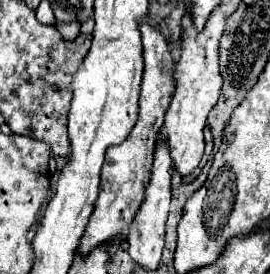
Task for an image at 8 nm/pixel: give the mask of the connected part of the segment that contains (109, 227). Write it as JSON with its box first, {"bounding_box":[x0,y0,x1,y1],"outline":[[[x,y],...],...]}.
{"bounding_box":[77,17,175,255],"outline":[[[143,17],[139,23],[141,39],[143,39],[143,55],[145,55],[145,69],[143,69],[143,81],[141,81],[141,93],[139,93],[139,119],[131,131],[131,135],[119,143],[107,149],[105,163],[101,169],[101,187],[99,197],[95,203],[95,209],[89,217],[89,223],[85,227],[85,235],[79,241],[77,253],[89,255],[95,247],[111,241],[115,235],[121,235],[131,225],[135,213],[139,211],[143,199],[145,199],[145,187],[143,187],[143,171],[151,167],[153,163],[153,149],[155,149],[155,131],[163,125],[165,111],[169,107],[171,95],[173,95],[173,71],[175,61],[169,53],[165,35],[149,21],[149,17]]]}

